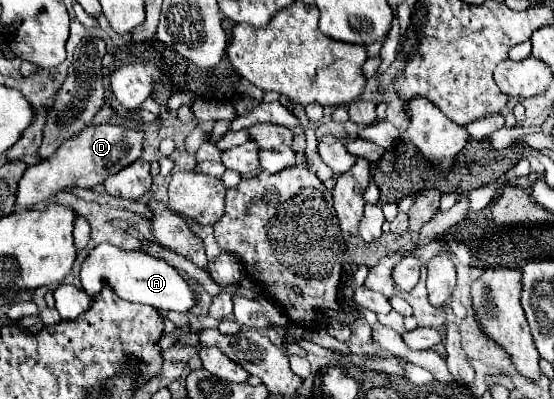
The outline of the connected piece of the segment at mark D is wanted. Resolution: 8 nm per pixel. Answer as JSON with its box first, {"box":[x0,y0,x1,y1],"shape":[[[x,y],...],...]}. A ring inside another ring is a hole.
{"box":[17,124,143,208],"shape":[[[117,124],[87,126],[81,132],[77,132],[73,138],[65,140],[51,158],[41,160],[35,166],[25,170],[23,178],[19,180],[17,206],[29,208],[35,202],[47,200],[55,196],[57,192],[69,186],[75,186],[75,184],[83,188],[93,188],[101,184],[107,176],[117,174],[121,168],[139,160],[141,150],[143,150],[143,130],[141,128],[125,128]]]}

